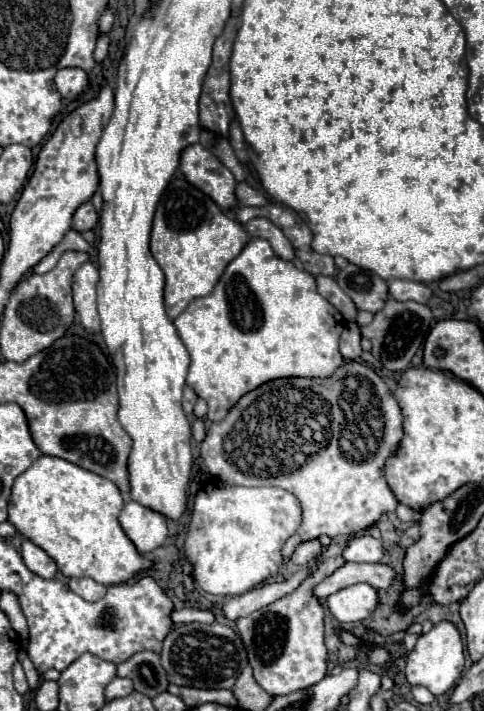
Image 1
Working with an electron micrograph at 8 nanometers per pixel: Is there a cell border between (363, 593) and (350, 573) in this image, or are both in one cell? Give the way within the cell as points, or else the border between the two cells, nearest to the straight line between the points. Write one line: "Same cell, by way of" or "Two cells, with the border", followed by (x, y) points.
Two cells, with the border (328, 598), (332, 593), (336, 593), (336, 591), (356, 583), (368, 583), (368, 585), (378, 590)

